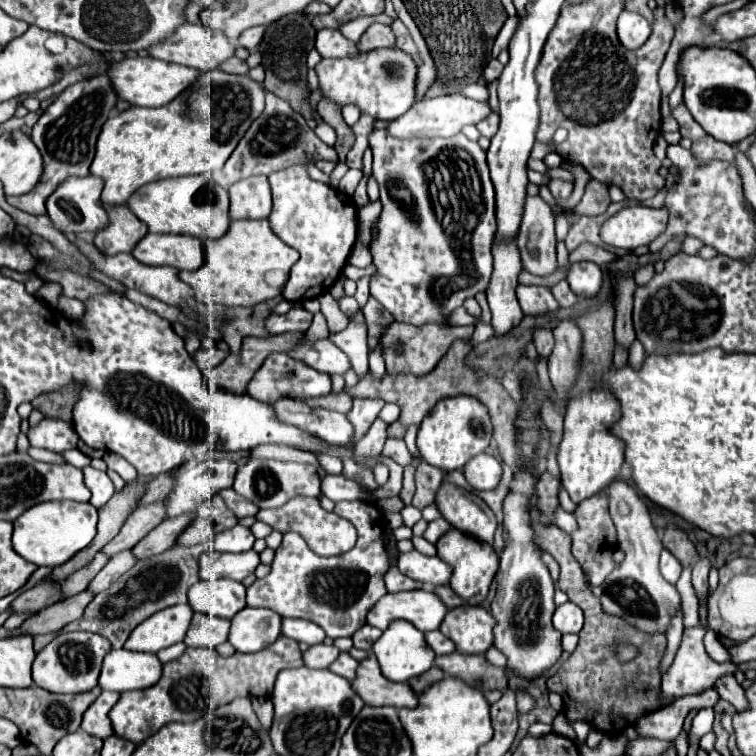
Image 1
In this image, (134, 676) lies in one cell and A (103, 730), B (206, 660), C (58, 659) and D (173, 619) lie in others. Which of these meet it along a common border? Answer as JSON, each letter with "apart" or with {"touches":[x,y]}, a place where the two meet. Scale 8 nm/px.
{"A":{"touches":[111,690]},"B":{"touches":[145,687]},"C":{"touches":[101,667]},"D":{"touches":[139,650]}}

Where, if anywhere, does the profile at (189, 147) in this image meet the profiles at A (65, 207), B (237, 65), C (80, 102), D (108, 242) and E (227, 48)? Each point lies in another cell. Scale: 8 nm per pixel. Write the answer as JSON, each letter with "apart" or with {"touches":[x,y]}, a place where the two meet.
{"A":{"touches":[102,187]},"B":{"touches":[232,73]},"C":{"touches":[96,142]},"D":{"touches":[115,204]},"E":{"touches":[209,70]}}

